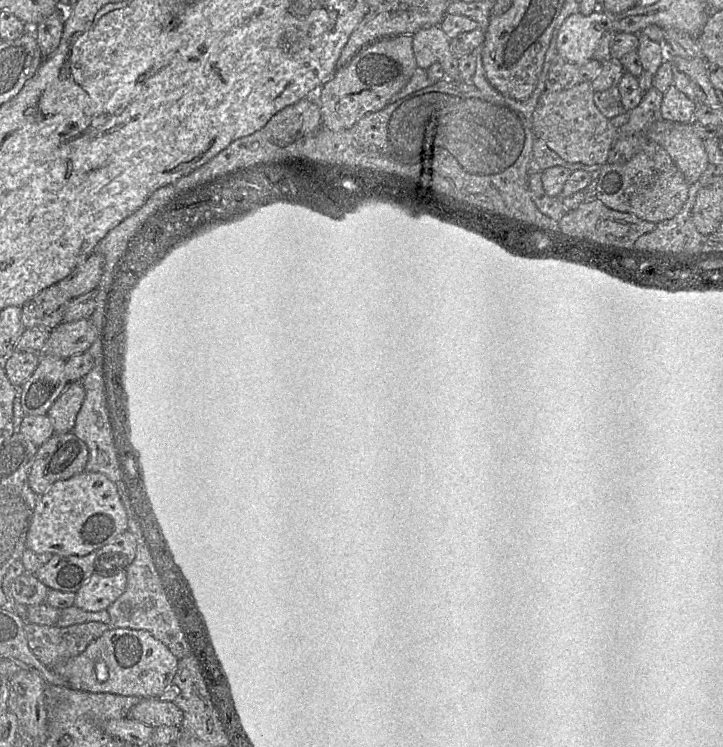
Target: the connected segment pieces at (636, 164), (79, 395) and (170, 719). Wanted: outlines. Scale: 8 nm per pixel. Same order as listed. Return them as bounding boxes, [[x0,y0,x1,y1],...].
[[594,141,689,224],[47,381,85,434],[128,698,183,727]]

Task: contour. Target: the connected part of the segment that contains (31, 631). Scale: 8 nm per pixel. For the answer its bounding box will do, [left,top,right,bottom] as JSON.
[24,622,109,668]

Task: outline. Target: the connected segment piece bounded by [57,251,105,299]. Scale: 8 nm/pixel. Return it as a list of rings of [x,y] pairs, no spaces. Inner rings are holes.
[[[93,251],[59,280],[57,285],[68,299],[87,293],[97,287],[103,274],[104,263],[104,256],[98,251]]]

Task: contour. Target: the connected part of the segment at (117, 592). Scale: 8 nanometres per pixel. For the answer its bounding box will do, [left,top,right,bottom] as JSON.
[74,569,126,612]

